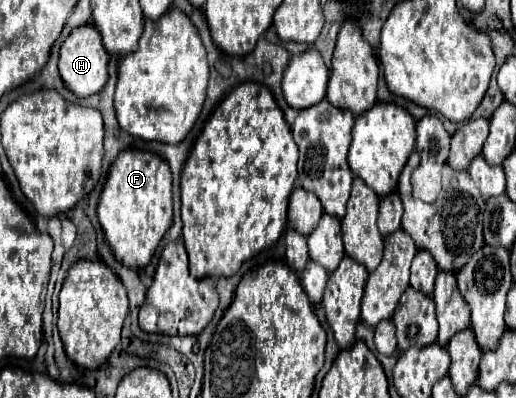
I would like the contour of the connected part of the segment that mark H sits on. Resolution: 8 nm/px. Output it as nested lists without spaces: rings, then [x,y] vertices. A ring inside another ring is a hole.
[[[94,25],[76,27],[60,47],[60,77],[66,87],[78,97],[90,97],[98,93],[108,79],[108,51],[102,45],[102,37]]]

